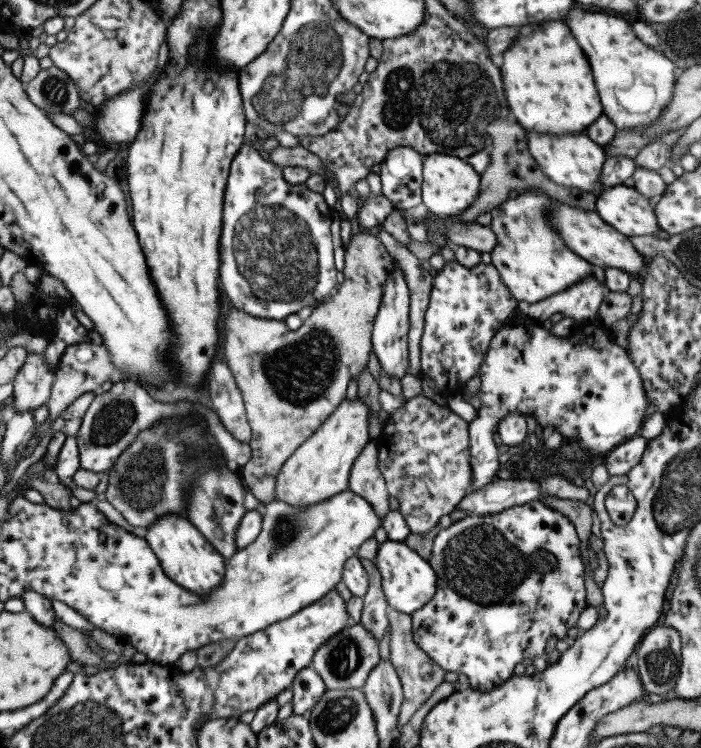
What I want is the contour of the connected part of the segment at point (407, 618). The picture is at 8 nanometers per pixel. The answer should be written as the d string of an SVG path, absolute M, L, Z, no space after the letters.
M392 607L388 608L387 617L390 627L390 661L394 665L403 686L403 703L398 717L398 730L402 732L404 724L406 724L416 710L432 696L437 686L440 686L444 680L446 671L440 668L435 660L432 660L426 652L424 652L414 642L411 631L411 616L409 614L395 611Z

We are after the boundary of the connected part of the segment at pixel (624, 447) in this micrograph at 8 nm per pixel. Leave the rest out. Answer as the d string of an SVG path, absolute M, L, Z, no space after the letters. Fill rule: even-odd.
M639 435L612 449L603 464L609 474L612 476L626 474L635 464L638 464L648 441Z

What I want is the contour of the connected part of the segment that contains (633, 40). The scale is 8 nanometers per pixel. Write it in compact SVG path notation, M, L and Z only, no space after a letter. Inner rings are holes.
M575 2L563 20L587 56L603 113L618 131L636 126L649 128L672 100L677 82L675 64L657 49L643 44L630 28L630 22L621 15L608 15Z

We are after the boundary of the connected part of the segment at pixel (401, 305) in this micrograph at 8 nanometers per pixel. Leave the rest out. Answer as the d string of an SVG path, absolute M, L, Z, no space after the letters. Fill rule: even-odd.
M396 263L396 268L388 276L384 284L384 294L378 310L378 318L374 320L373 332L371 333L371 343L373 352L378 357L381 368L386 374L401 380L405 374L409 373L409 311L410 311L410 290L404 280L404 274L400 266Z

